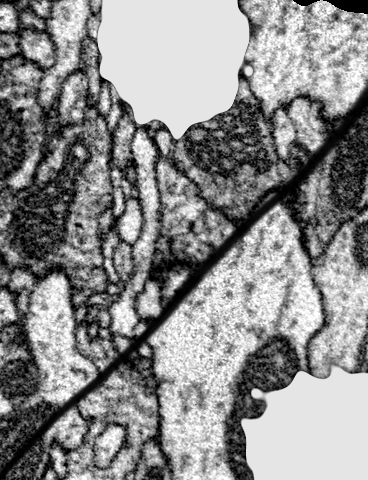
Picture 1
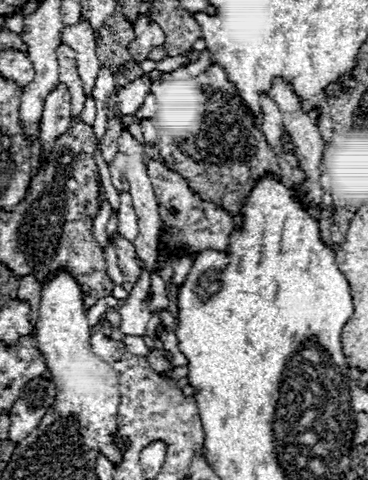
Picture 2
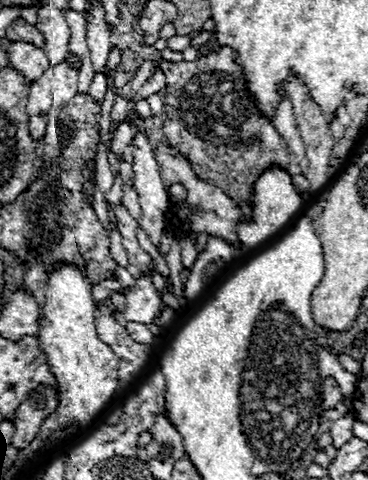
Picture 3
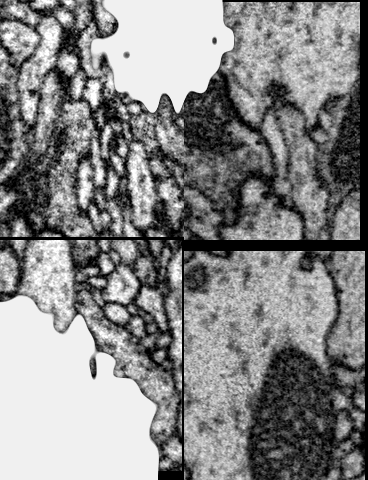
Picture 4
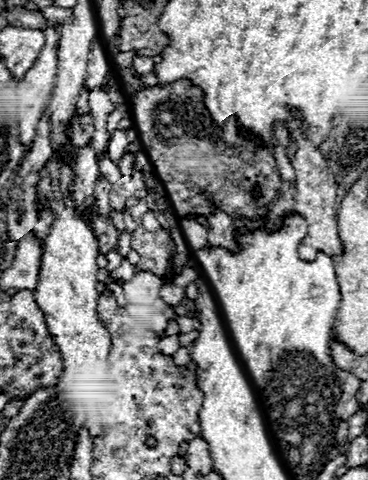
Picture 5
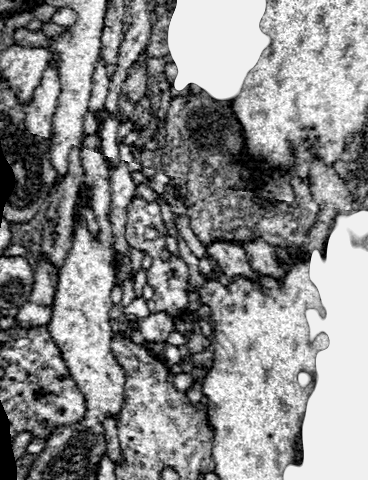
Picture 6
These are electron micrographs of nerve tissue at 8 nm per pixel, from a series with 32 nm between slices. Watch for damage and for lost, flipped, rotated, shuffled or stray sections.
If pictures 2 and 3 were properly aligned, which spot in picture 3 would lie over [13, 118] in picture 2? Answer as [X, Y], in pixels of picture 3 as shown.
[23, 107]

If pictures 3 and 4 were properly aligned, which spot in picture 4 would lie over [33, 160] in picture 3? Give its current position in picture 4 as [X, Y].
[26, 140]

